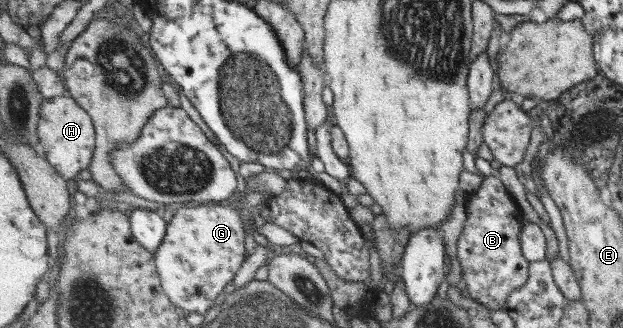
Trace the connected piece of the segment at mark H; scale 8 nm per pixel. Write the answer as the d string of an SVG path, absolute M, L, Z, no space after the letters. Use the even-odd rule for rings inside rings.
M69 94L50 98L49 100L44 101L42 105L38 133L40 143L44 148L43 154L51 164L54 164L57 167L57 170L67 180L69 180L69 178L77 179L78 174L82 170L89 169L91 163L94 161L97 134L93 119L91 118L91 115L79 106L78 102Z

